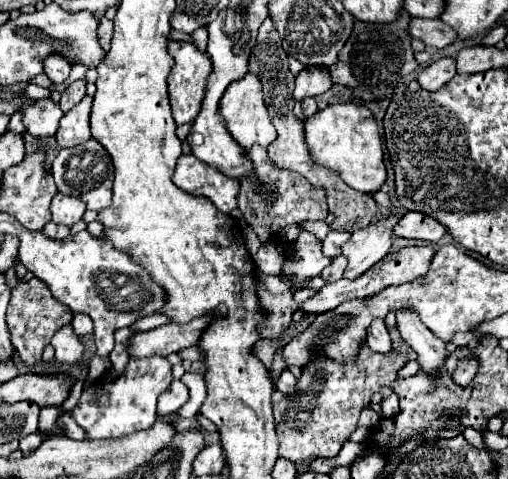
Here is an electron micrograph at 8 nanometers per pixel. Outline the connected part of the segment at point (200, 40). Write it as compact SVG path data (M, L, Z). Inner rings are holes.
M199 27L197 31L193 31L191 35L179 35L179 33L171 33L171 39L179 39L179 41L191 41L199 51L205 51L207 47L207 31L205 27Z

